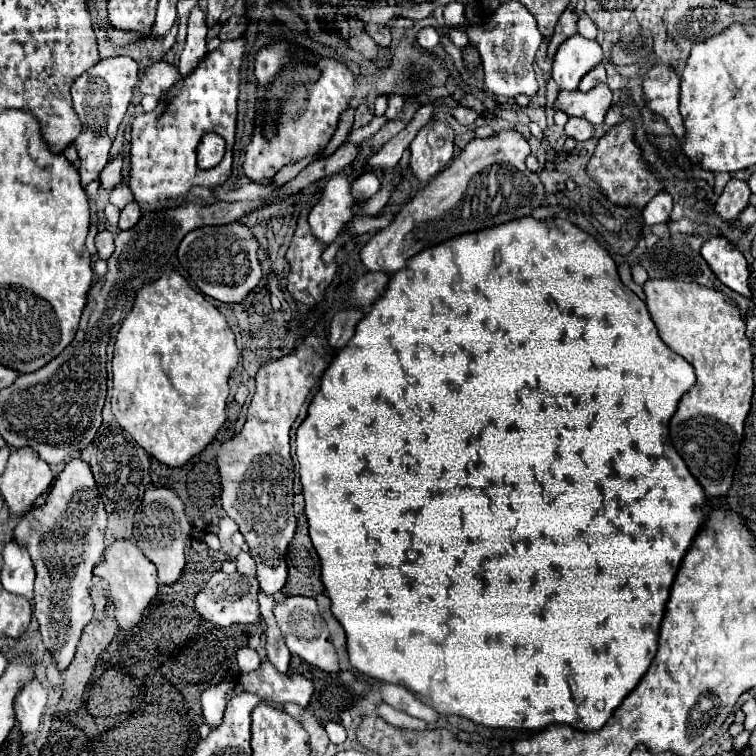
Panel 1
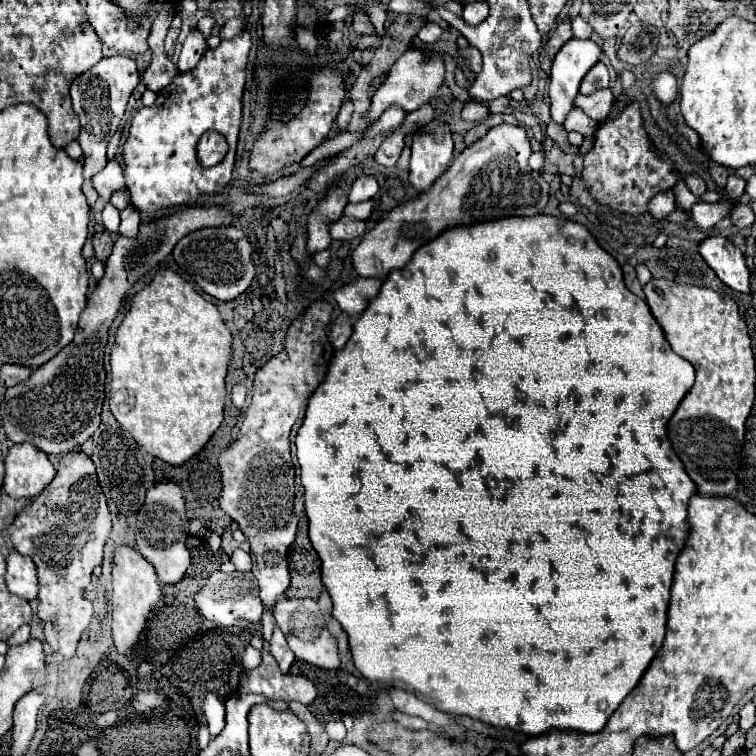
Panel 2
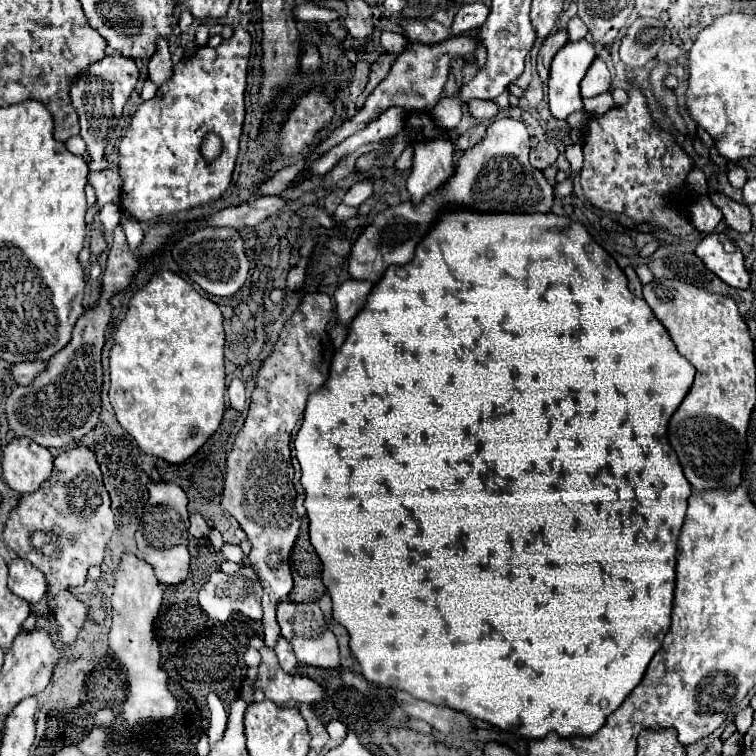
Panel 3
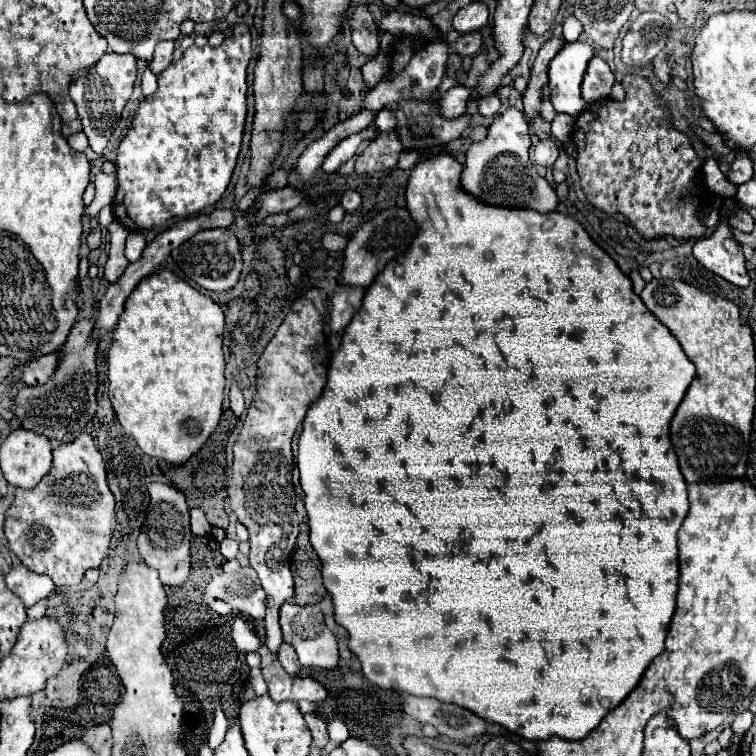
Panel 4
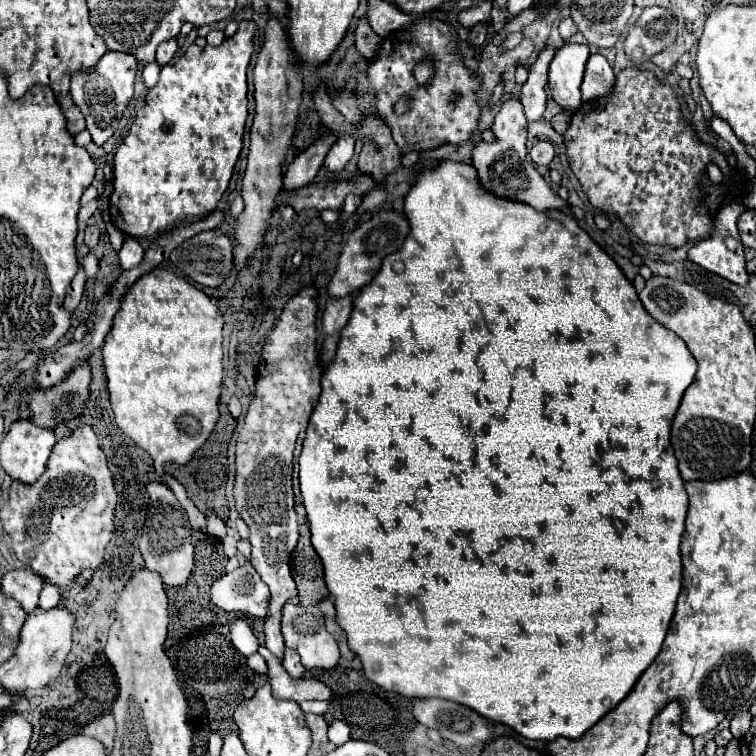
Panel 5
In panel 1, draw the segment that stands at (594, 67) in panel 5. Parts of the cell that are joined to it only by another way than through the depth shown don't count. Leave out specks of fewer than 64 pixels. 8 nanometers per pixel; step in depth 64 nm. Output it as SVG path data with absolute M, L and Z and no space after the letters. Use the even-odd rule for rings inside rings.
M598 64L596 68L592 68L584 78L582 78L582 82L580 82L580 90L582 92L588 92L588 90L592 90L596 84L600 84L600 82L606 82L606 70L604 70L604 64Z

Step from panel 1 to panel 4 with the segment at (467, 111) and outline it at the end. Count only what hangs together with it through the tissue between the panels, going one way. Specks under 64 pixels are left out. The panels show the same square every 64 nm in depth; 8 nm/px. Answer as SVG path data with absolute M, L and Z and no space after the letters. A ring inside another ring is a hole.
M490 94L488 98L480 98L480 102L478 102L478 112L482 116L496 116L500 112L500 108L502 108L502 102L500 102L498 94Z

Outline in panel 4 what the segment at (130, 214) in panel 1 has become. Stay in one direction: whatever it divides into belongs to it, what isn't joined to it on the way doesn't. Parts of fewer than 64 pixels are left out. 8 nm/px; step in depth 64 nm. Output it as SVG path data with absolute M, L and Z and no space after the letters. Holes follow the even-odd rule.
M130 232L128 240L126 240L126 248L124 248L124 256L128 258L128 262L134 262L140 258L142 250L146 246L146 240L140 232Z

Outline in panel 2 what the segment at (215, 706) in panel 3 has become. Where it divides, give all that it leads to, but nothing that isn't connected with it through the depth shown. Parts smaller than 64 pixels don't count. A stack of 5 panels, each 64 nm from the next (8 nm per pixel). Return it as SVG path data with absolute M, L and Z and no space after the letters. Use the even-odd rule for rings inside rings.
M208 692L204 698L204 714L208 720L208 730L212 736L220 734L224 728L224 704L216 692Z

